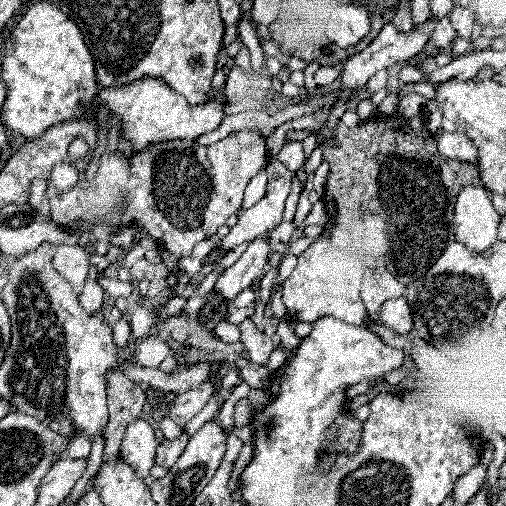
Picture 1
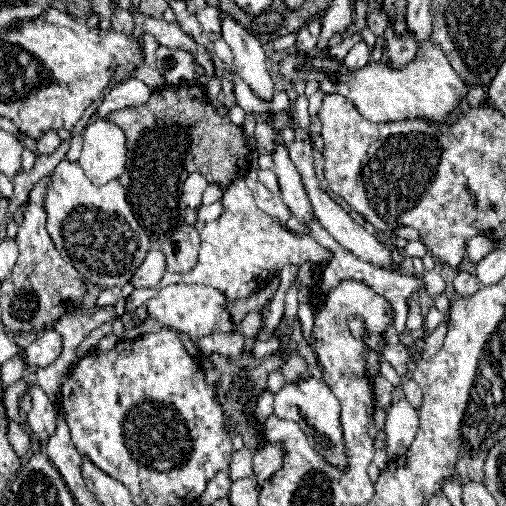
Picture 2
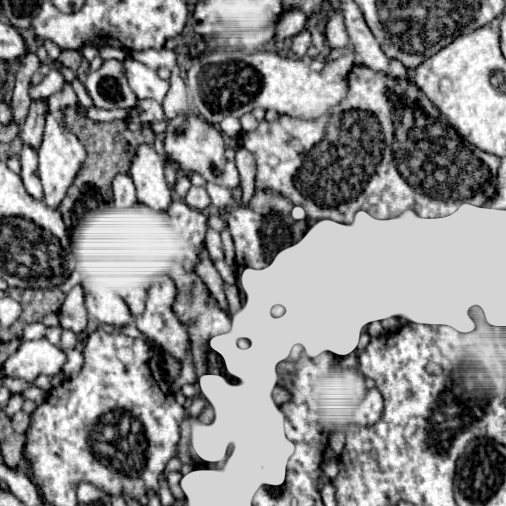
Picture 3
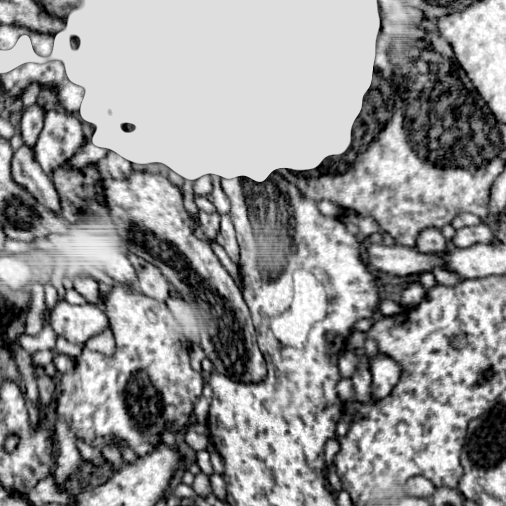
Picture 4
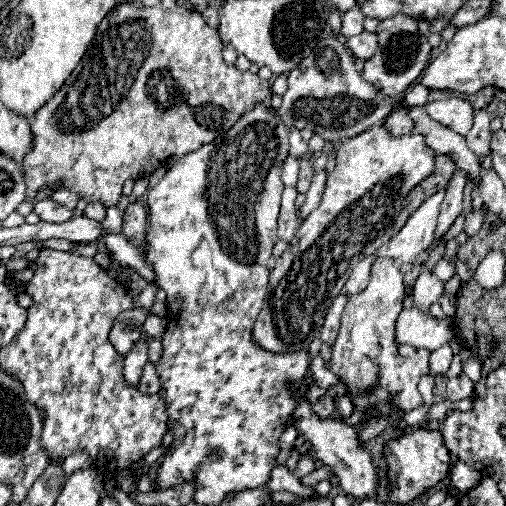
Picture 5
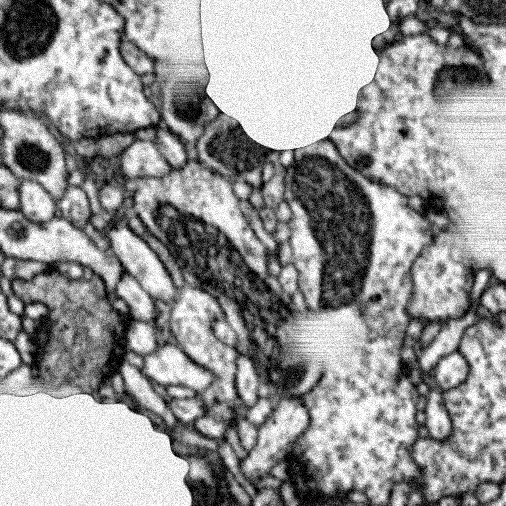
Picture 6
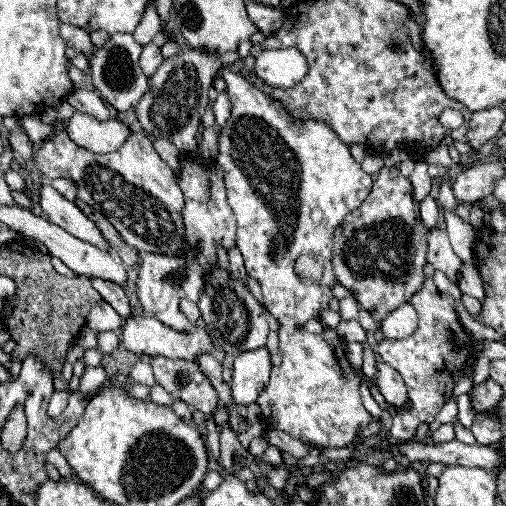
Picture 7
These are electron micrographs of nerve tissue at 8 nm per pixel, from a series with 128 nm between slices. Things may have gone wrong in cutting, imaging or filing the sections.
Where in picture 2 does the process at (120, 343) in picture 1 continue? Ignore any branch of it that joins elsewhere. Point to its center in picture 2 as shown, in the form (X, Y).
(433, 320)

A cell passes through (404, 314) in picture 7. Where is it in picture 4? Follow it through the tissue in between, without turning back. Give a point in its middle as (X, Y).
(387, 374)

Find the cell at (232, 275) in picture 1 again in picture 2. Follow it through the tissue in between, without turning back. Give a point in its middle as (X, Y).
(294, 195)

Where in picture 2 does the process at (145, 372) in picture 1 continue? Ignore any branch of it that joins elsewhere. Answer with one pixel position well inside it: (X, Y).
(434, 342)

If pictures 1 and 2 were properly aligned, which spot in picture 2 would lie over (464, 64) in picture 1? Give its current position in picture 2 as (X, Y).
(137, 8)

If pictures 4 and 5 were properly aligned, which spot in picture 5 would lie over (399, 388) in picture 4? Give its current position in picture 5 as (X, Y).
(107, 354)

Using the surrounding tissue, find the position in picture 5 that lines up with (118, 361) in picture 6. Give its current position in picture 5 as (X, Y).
(450, 330)

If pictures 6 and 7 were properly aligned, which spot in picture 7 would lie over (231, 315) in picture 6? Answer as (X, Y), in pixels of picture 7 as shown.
(187, 285)

